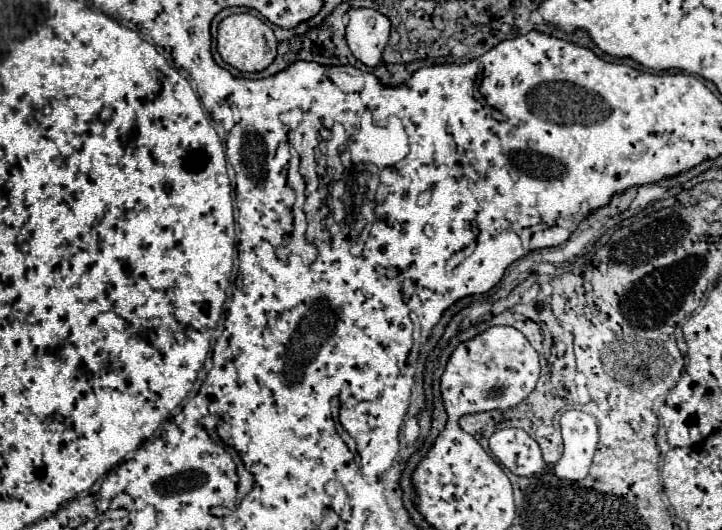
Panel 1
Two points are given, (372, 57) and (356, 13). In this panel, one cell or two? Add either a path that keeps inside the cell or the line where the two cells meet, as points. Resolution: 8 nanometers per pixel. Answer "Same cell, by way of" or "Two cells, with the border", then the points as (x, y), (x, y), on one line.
Same cell, by way of (361, 35)

